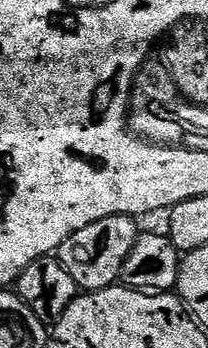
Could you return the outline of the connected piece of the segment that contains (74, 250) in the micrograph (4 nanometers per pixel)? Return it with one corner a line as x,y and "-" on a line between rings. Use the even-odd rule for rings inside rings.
113,215
104,217
100,221
92,221
92,225
84,225
68,241
64,241
58,248
56,257
72,273
72,281
86,293
103,291
105,287
113,287
119,282
122,266
132,253
132,245
138,240
140,228
137,227
135,216

